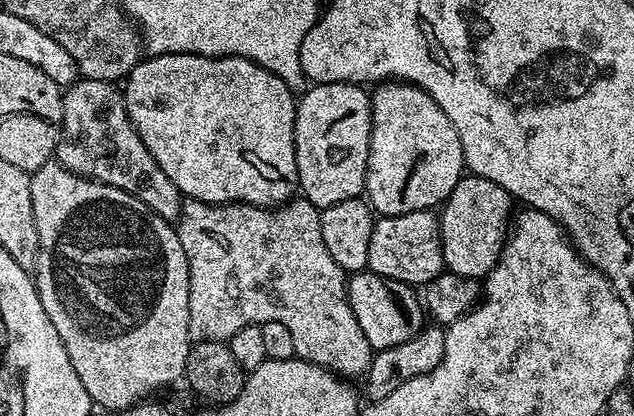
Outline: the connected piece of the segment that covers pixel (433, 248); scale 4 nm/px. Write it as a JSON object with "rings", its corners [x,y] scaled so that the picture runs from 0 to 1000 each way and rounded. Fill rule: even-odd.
{"rings":[[[681,505],[595,522],[584,567],[580,649],[604,668],[639,678],[651,692],[666,692],[702,656],[692,522]]]}

